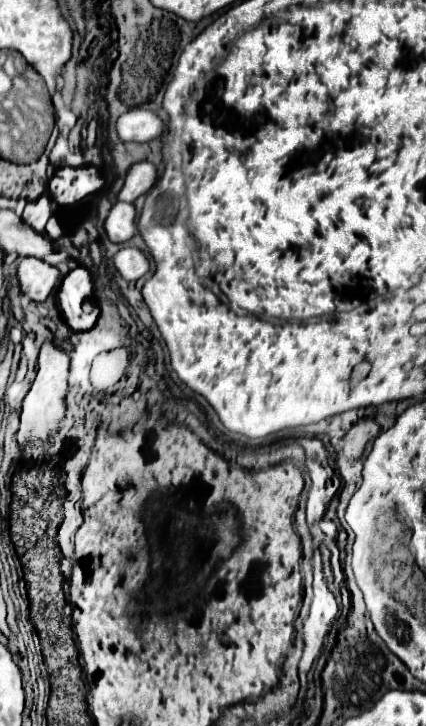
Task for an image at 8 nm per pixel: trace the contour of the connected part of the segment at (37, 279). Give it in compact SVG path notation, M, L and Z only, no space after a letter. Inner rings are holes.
M24 257L18 263L18 279L20 289L26 297L30 297L32 301L46 301L48 295L58 287L62 277L54 265L44 263L36 257Z

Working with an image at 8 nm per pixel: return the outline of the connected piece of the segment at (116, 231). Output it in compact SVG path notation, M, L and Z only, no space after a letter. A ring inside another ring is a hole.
M116 203L104 223L110 241L126 243L136 235L136 207L132 203Z

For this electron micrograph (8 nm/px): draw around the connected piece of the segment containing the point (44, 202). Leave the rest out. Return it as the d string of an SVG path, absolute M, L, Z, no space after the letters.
M44 193L42 197L38 197L38 199L34 199L34 201L30 201L26 205L26 209L22 213L24 215L24 221L30 227L36 227L36 231L44 231L48 219L54 215L52 213L52 205L54 205L54 201L50 199L48 193Z

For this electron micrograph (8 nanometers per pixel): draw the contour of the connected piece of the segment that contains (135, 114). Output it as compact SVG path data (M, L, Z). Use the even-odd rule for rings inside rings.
M132 109L118 119L116 131L122 141L148 143L164 135L164 123L154 111Z

